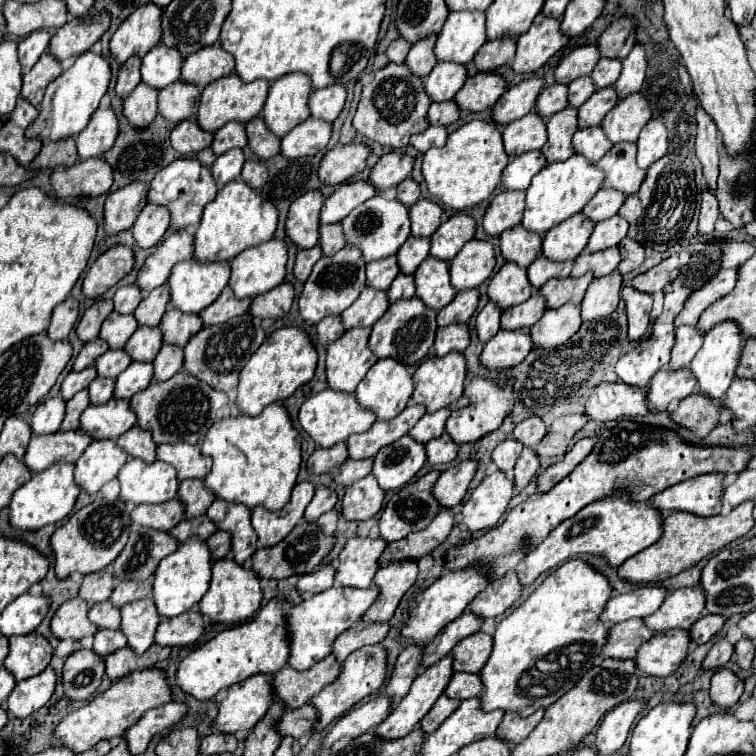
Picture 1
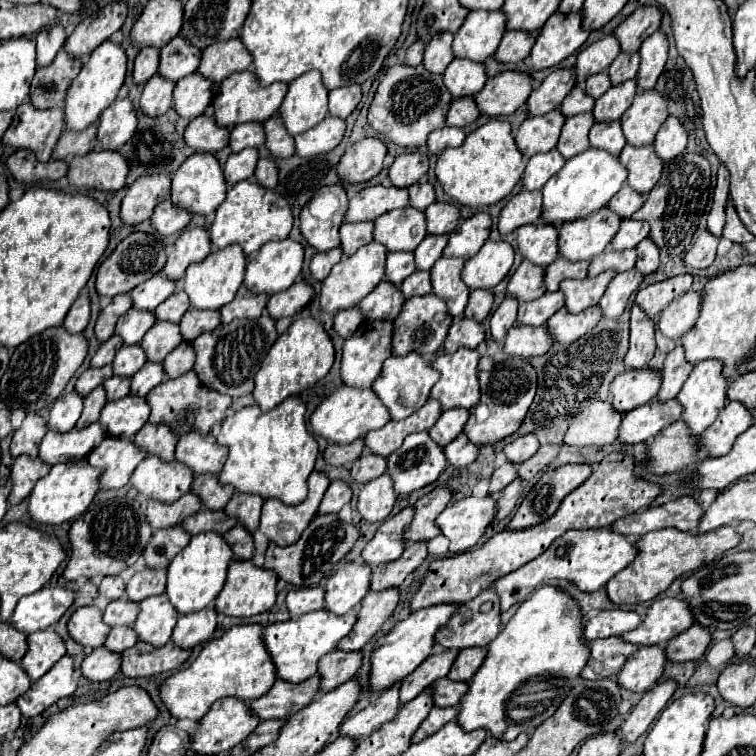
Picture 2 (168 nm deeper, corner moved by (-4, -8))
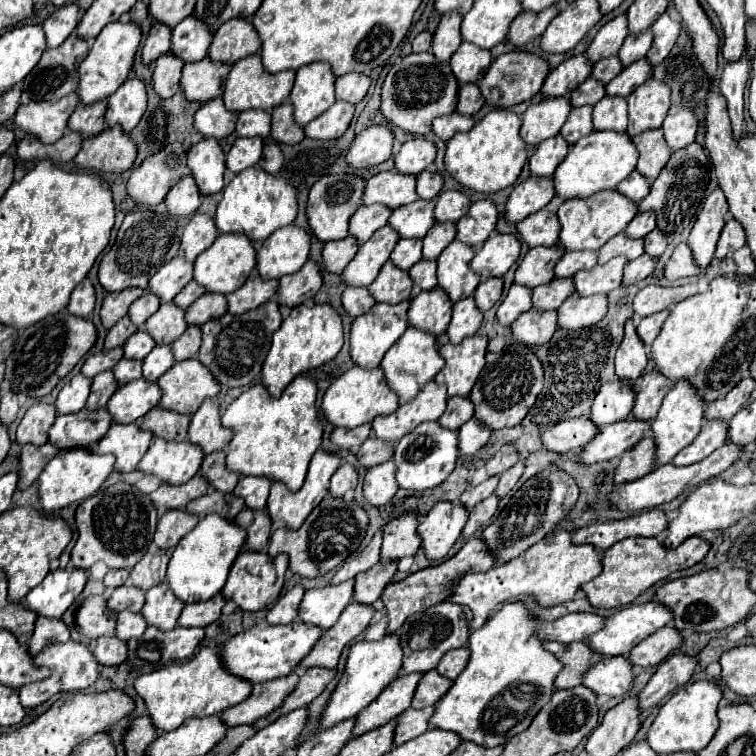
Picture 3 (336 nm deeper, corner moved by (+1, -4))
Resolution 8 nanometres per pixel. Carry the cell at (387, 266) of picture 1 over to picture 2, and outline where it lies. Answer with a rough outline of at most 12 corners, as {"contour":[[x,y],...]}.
{"contour":[[388,252],[386,280],[400,286],[416,270],[414,252]]}

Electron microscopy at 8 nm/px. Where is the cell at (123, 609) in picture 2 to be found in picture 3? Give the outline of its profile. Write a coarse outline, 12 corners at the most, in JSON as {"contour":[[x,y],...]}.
{"contour":[[119,586],[107,600],[111,612],[139,612],[145,592]]}

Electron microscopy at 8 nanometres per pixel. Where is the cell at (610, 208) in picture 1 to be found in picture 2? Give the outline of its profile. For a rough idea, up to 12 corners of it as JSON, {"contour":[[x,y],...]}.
{"contour":[[628,184],[608,202],[608,208],[630,218],[642,204]]}

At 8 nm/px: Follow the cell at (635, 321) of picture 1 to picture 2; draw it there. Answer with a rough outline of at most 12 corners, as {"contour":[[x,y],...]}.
{"contour":[[634,304],[626,368],[646,368],[656,324]]}

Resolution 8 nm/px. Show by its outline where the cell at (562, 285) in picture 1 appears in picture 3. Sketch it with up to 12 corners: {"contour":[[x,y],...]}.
{"contour":[[625,258],[579,270],[573,276],[579,296],[609,294],[621,284]]}

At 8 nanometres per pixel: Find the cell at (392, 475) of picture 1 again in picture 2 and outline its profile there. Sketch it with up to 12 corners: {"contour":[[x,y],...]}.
{"contour":[[410,434],[388,456],[400,494],[434,484],[446,470],[430,434]]}

